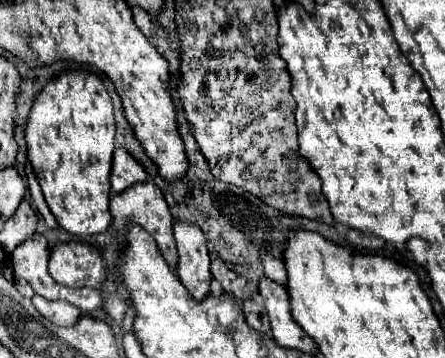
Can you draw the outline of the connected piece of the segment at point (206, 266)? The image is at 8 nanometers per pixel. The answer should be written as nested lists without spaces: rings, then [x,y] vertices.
[[[175,223],[173,229],[179,251],[177,275],[191,297],[201,303],[211,293],[213,279],[205,237],[201,235],[201,231],[197,231],[197,227],[189,227],[189,223]]]

